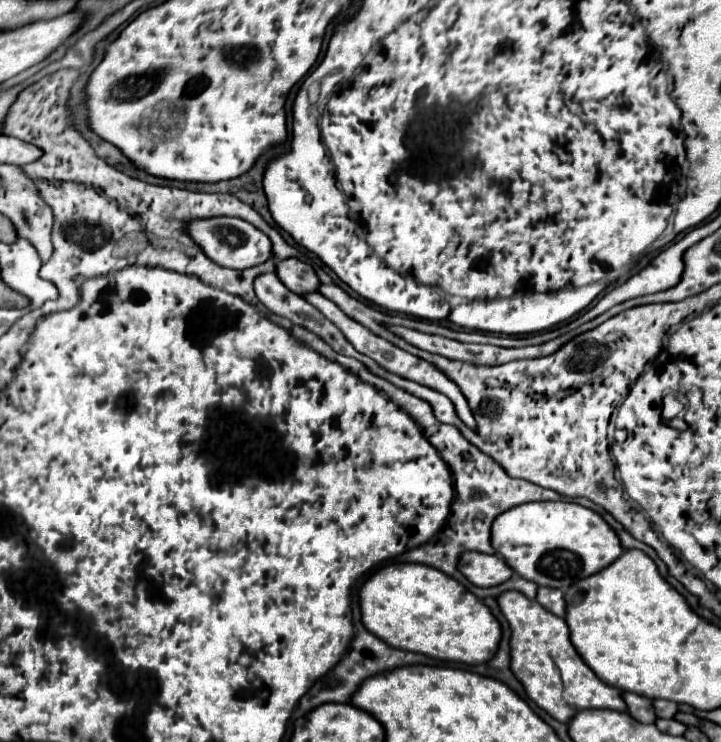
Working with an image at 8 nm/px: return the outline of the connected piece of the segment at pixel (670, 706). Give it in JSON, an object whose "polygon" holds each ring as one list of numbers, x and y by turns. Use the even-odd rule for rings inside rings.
{"polygon":[[657,699,657,701,653,701,653,705,655,705,655,711,657,711,657,717,673,719,673,717,675,717,675,713,677,713,677,703,673,703,673,701]]}

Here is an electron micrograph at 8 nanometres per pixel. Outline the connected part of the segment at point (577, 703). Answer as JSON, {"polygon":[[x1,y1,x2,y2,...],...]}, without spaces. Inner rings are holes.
{"polygon":[[519,591,503,593,497,603,511,627,511,671,523,683,527,697,541,709,561,723,569,723,585,709,627,711,623,691,603,683,575,651,565,619,549,613,537,601,527,599]]}

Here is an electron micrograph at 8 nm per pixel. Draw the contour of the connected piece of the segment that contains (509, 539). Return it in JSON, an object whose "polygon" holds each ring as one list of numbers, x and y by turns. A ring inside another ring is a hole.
{"polygon":[[567,501,527,503,505,511,493,523,491,545,523,579,561,591,609,567,623,553,617,533,601,515]]}

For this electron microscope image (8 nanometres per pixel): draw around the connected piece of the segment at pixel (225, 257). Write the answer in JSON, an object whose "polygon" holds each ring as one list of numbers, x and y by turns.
{"polygon":[[213,217,213,219,205,219,205,221,193,221,189,225,189,233,197,241,197,245,201,245,205,255,209,259,213,259,215,263,219,263,221,267,249,269,249,267,257,267,257,265,265,263,273,255,269,237,243,219]]}

